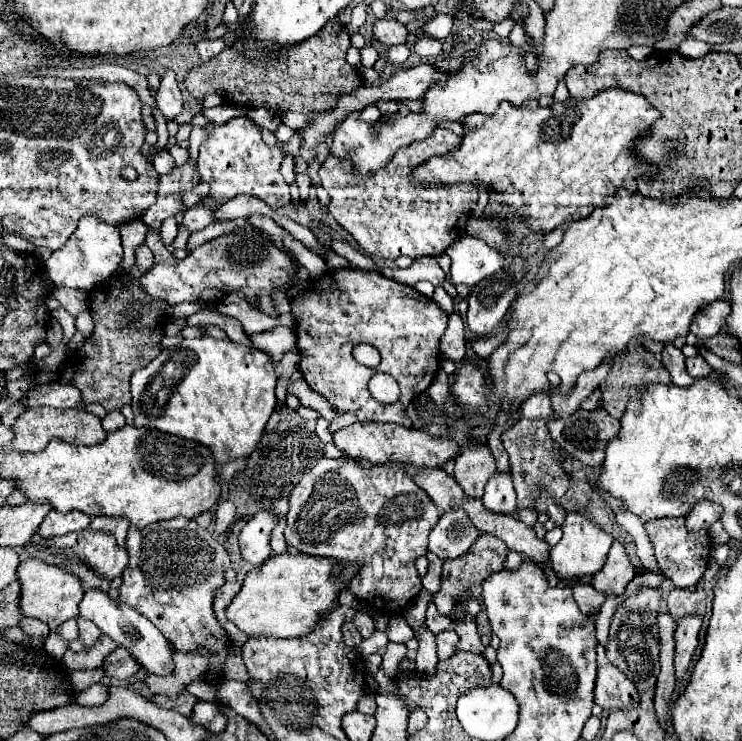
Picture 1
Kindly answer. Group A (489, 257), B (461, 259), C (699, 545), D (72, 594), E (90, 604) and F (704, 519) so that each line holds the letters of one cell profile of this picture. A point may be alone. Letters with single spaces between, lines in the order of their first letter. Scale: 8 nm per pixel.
A B
C
D
E
F

